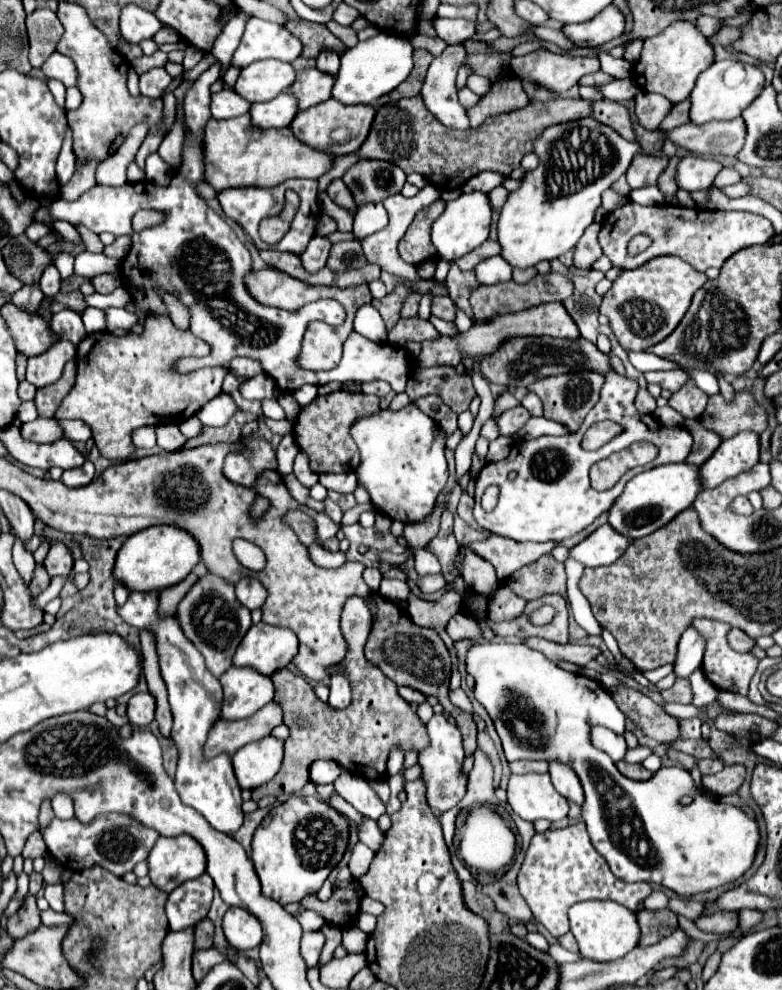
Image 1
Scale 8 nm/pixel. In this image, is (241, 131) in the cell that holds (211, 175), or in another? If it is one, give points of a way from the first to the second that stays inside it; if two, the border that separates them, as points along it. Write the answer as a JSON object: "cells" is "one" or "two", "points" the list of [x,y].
{"cells":"one","points":[[232,156]]}

